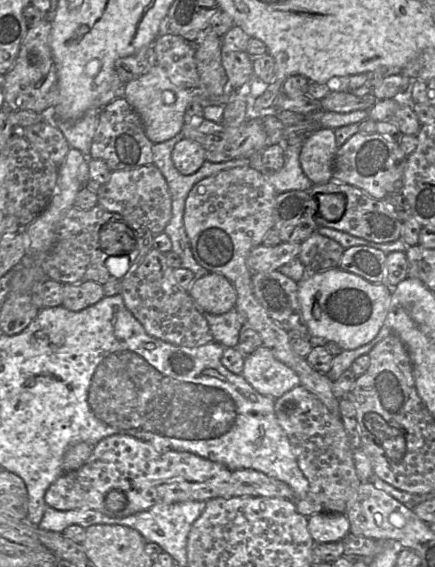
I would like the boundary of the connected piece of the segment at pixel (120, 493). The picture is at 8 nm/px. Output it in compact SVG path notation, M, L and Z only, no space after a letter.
M122 434L99 441L85 464L60 475L48 488L44 499L48 507L60 511L93 509L109 517L123 518L159 503L207 501L218 497L295 499L289 485L262 472L232 470L190 452L157 449L148 442Z

